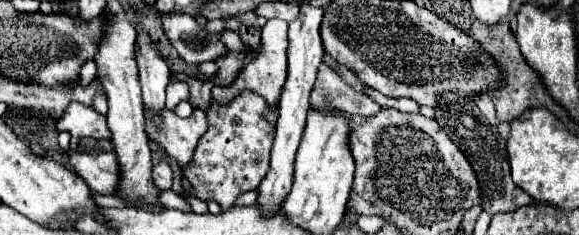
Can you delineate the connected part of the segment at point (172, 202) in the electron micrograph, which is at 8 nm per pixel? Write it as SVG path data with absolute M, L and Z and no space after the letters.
M160 191L160 197L158 197L158 201L166 207L166 209L178 209L178 211L190 211L190 205L180 197L180 195L176 195L174 191Z

